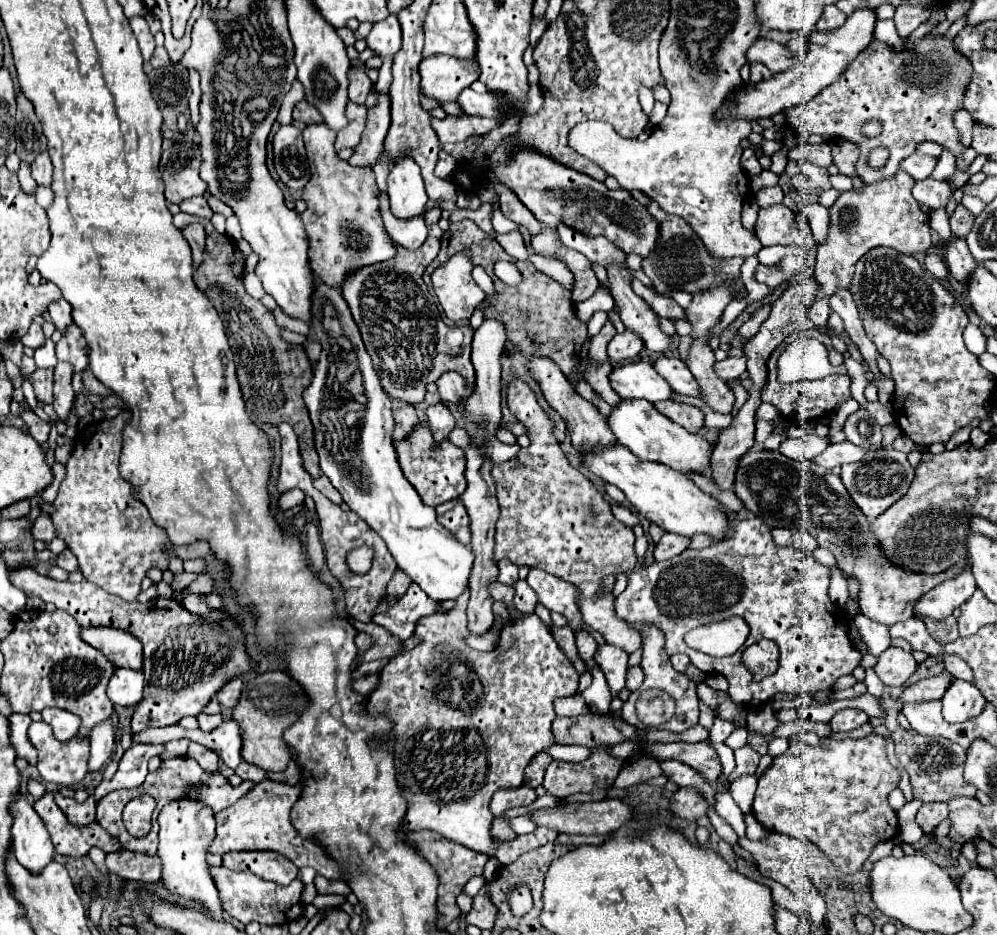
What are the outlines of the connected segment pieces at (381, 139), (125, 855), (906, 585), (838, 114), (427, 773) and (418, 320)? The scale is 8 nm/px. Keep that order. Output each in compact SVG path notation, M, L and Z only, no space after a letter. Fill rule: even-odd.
M379 95L379 103L373 109L369 109L367 127L363 131L361 143L355 147L355 153L349 159L349 163L353 167L371 167L377 161L377 157L381 155L383 145L385 145L389 121L391 121L391 117L389 117L389 97Z
M113 851L107 853L105 865L109 873L115 873L123 879L139 881L139 883L157 883L161 879L161 867L157 867L157 857L149 857L135 851Z
M755 445L739 459L735 495L743 501L745 509L759 517L767 527L809 531L819 541L819 547L829 549L843 575L859 581L861 613L873 621L893 625L909 619L921 595L963 571L963 565L953 565L949 571L929 575L913 573L889 563L889 557L869 527L867 515L863 515L863 511L855 505L841 477L823 469L815 461L793 461L779 451L767 451Z
M943 35L933 41L905 41L901 53L887 43L871 41L869 47L849 63L839 81L831 83L809 102L787 109L787 123L793 129L804 127L808 136L820 135L826 141L841 137L859 143L861 155L857 161L857 175L863 183L873 183L895 175L899 163L911 155L921 141L935 141L953 155L959 155L965 149L953 127L953 111L961 109L965 79L969 79L969 61L963 55L957 55L957 51L953 51L953 41ZM909 79L933 79L933 83L915 85ZM871 119L877 119L883 125L883 131L877 137L865 137L861 133L861 127ZM877 147L889 151L889 159L881 169L873 169L867 163L867 155Z
M467 587L457 599L455 599L455 609L451 611L445 611L445 613L435 613L435 615L427 615L427 617L421 617L421 621L417 623L415 627L415 637L421 639L421 643L417 647L413 647L411 651L407 653L401 653L397 657L393 657L381 671L381 681L379 681L379 687L369 695L369 703L367 703L367 713L371 713L371 717L379 717L379 715L385 715L389 721L391 721L391 743L393 743L393 757L395 757L395 763L411 763L411 787L403 787L403 797L407 799L407 813L403 817L403 825L401 829L403 831L423 831L423 829L429 829L429 831L437 831L441 833L445 839L449 841L455 841L459 845L465 845L473 851L479 851L479 853L487 853L491 857L497 857L501 863L513 863L517 861L519 855L531 851L531 849L537 849L541 847L543 843L549 843L549 841L555 841L555 837L559 835L557 831L553 829L535 829L533 833L527 833L527 835L517 835L517 839L513 841L505 841L505 843L495 843L493 837L491 837L491 823L493 823L493 815L489 811L489 801L491 801L491 795L499 789L499 787L517 787L523 783L523 769L527 767L527 763L541 751L549 749L555 745L555 735L553 735L553 729L551 729L551 723L555 719L555 711L553 711L553 699L555 697L567 697L567 695L575 695L577 693L577 687L579 687L579 673L577 669L573 667L573 663L569 661L569 657L559 649L559 645L555 643L555 639L551 637L551 629L549 625L545 625L535 613L523 613L521 617L513 617L509 607L503 603L503 601L495 601L493 603L493 613L497 617L503 619L503 629L501 629L501 637L497 641L497 647L493 651L475 651L471 649L465 639L471 635L469 627L467 627L467 603L469 603L469 593L471 589Z
M427 237L425 243L411 251L395 243L395 257L389 261L365 265L347 273L343 297L347 299L353 319L371 355L383 389L401 401L417 405L425 397L425 385L437 381L443 371L457 371L465 377L471 393L475 391L475 369L471 363L473 327L449 327L443 323L435 299L423 281L425 267L437 257L441 241Z

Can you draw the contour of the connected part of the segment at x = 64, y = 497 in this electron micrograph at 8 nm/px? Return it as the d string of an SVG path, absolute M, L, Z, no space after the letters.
M123 409L113 419L91 423L75 437L75 449L67 461L67 475L59 487L59 495L53 501L57 513L51 517L57 529L57 537L65 539L69 549L79 559L87 581L103 587L105 591L125 599L137 601L141 593L141 581L151 567L169 569L169 551L187 561L207 557L209 543L191 543L175 547L167 539L167 531L151 521L147 507L135 497L133 485L119 473L119 457L123 449L123 429L129 423L131 411Z

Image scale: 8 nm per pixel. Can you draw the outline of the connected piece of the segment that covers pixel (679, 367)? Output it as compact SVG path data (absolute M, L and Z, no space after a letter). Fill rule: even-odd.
M659 357L653 361L653 369L665 377L665 381L671 385L671 389L675 389L677 393L683 393L683 395L691 395L691 397L697 397L699 391L697 391L697 383L691 375L691 371L687 369L687 365L677 359L677 357Z

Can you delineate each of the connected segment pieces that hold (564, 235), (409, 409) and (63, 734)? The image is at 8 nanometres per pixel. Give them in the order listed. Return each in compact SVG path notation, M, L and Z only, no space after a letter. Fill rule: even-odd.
M559 223L557 233L567 247L583 253L589 261L595 261L595 263L601 263L601 265L609 265L611 261L617 261L615 245L609 243L603 235L589 237L583 231L577 231L577 229L573 229L565 223Z
M405 405L405 407L397 409L395 411L395 441L407 439L419 423L421 423L421 419L413 405Z
M49 707L41 715L43 715L43 721L53 727L53 733L61 741L69 741L73 735L77 735L77 731L81 727L81 719L77 719L77 715L71 711Z

